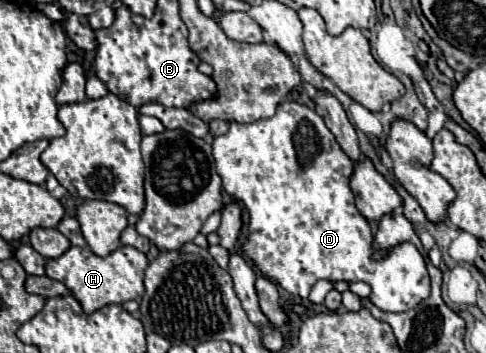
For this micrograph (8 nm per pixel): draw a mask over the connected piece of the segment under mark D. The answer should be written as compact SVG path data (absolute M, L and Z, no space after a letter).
M286 101L278 105L276 115L270 119L260 119L250 125L232 123L224 135L212 141L212 153L224 191L238 199L246 207L250 217L250 233L240 251L258 267L258 271L266 279L272 279L272 283L280 285L290 295L308 299L312 285L320 279L332 283L364 281L372 287L370 301L378 309L388 313L414 309L422 299L430 295L430 277L426 263L412 243L398 245L382 261L372 259L372 229L370 223L358 213L354 205L354 193L350 191L350 171L354 171L354 163L344 155L334 135L324 125L324 119L314 109Z

